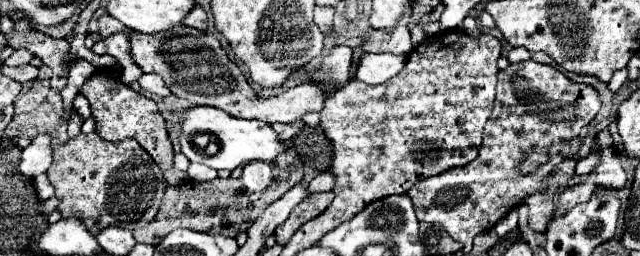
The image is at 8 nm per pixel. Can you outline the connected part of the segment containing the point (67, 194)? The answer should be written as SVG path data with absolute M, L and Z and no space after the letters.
M95 132L89 136L79 134L67 144L55 146L47 176L55 186L55 196L61 200L57 208L61 216L81 220L93 236L107 226L127 230L147 226L155 218L167 188L159 166L135 140L113 144Z

